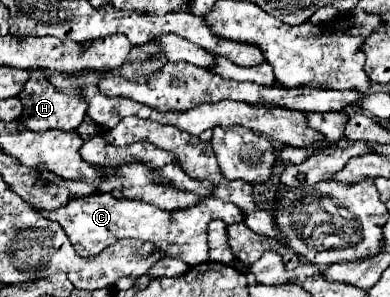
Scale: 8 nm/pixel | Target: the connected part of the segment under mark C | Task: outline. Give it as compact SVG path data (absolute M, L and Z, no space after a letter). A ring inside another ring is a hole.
M88 194L82 198L70 198L70 202L54 212L40 212L46 220L58 222L68 234L72 246L82 256L96 256L116 240L134 238L154 242L162 252L170 256L180 256L188 266L198 266L209 261L208 224L210 220L222 220L228 226L244 222L242 210L236 204L222 202L214 196L200 198L194 206L182 210L162 210L158 206L114 198L112 194Z

